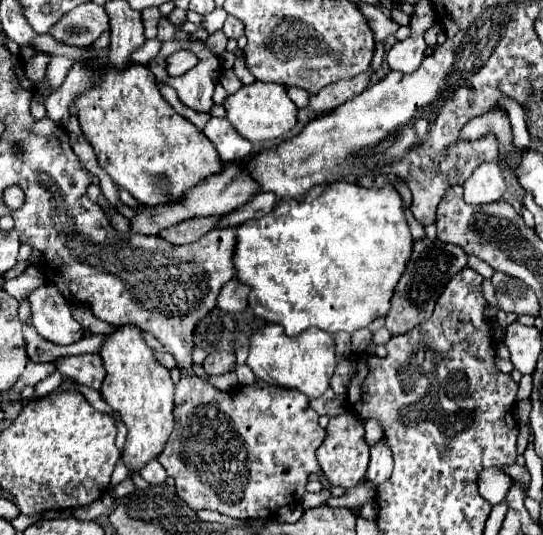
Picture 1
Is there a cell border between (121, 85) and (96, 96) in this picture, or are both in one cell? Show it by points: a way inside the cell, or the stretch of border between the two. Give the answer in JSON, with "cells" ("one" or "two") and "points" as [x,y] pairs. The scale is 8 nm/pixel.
{"cells":"one","points":[[96,94]]}

